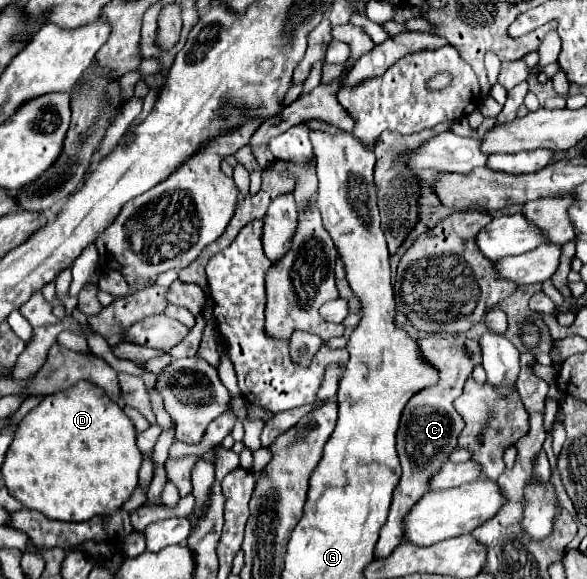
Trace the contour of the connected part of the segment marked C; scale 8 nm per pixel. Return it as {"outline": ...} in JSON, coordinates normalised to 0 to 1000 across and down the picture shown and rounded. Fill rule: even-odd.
{"outline":[[[738,577],[727,584],[714,584],[710,601],[717,618],[748,642],[748,660],[714,674],[697,691],[697,698],[683,715],[683,732],[676,743],[676,784],[683,794],[687,819],[676,843],[670,846],[663,891],[646,922],[639,964],[659,960],[676,940],[690,936],[683,933],[683,898],[690,884],[697,884],[697,877],[731,846],[731,822],[738,822],[738,815],[744,815],[744,808],[751,808],[751,801],[761,798],[765,784],[775,777],[779,753],[785,746],[785,736],[792,732],[779,715],[779,708],[772,705],[772,691],[785,684],[789,663],[802,649],[809,629],[819,629],[819,608],[813,601],[813,587],[799,587],[789,577],[779,580]]]}

